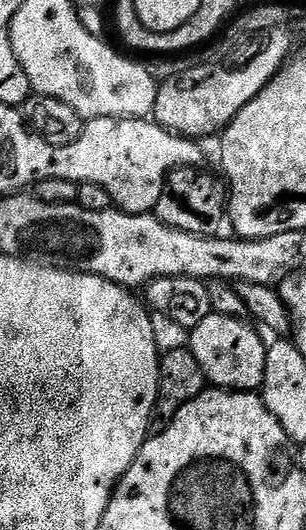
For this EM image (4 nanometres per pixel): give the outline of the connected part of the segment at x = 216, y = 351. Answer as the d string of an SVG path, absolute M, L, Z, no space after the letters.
M211 314L204 318L204 322L200 322L200 326L189 329L189 334L189 350L196 354L200 370L204 370L207 381L213 387L232 392L258 392L261 389L268 344L262 341L263 333L253 323Z

